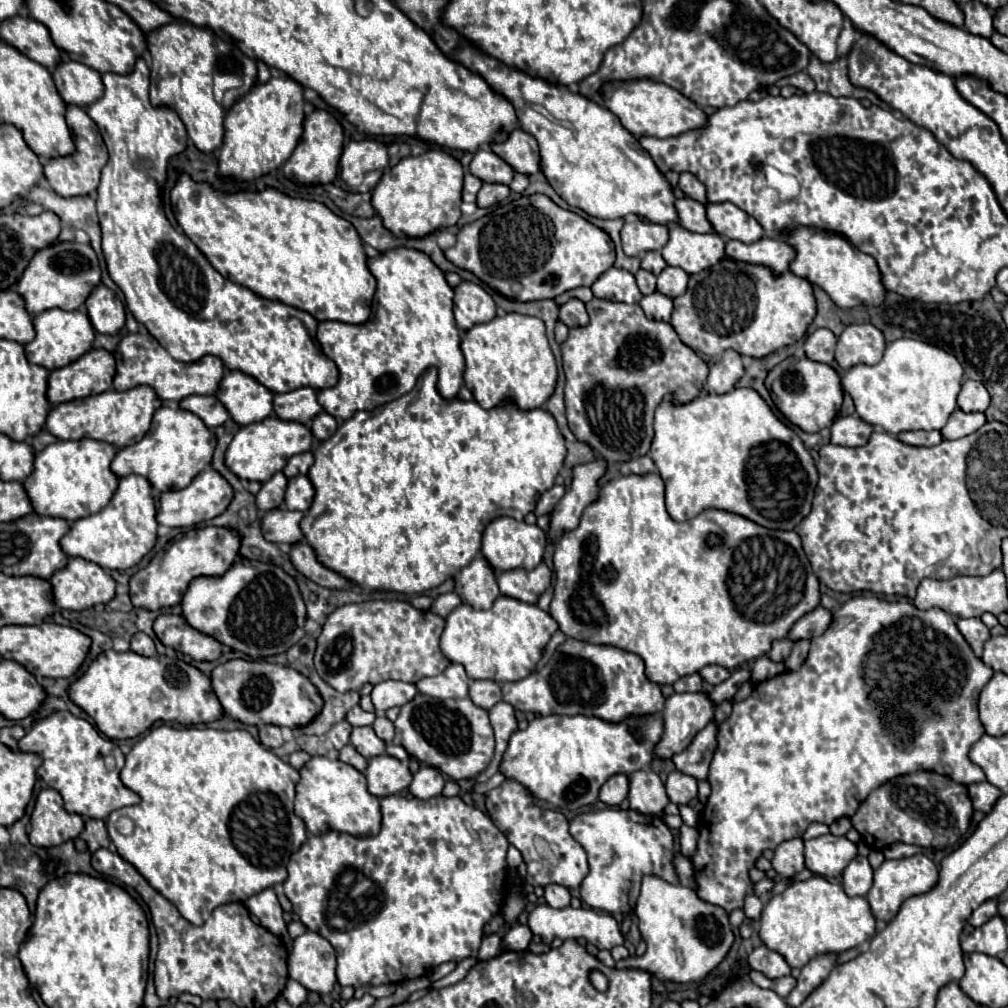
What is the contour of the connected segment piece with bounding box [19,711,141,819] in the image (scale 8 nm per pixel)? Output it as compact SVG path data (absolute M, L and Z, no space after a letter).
M69 711L53 713L35 723L19 741L19 749L43 757L37 770L38 778L61 793L69 813L77 813L85 819L107 819L111 811L141 801L141 797L125 787L119 777L125 759L119 745L103 737L89 721L75 717Z

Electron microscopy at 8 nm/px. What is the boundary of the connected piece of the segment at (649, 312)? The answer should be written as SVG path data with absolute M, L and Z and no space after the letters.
M655 291L653 295L645 295L639 305L643 307L647 319L655 319L655 321L669 321L671 313L673 313L673 299Z

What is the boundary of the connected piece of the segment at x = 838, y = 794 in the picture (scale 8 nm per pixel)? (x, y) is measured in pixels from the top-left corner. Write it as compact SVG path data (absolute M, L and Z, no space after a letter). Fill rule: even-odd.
M853 597L849 599L845 605L841 605L835 613L833 613L833 621L829 625L829 629L811 641L811 649L809 649L809 655L805 659L805 663L801 665L799 671L789 671L789 673L781 673L773 679L767 679L759 685L755 685L753 693L749 699L741 701L741 703L735 703L733 705L733 713L729 715L729 719L719 727L717 731L717 749L715 749L715 755L713 755L713 761L711 761L711 767L709 767L709 783L711 783L711 795L705 803L705 809L703 809L703 815L701 815L701 821L697 825L699 829L699 843L697 843L697 851L693 853L691 857L691 863L693 863L693 871L695 871L695 883L697 883L697 897L705 903L711 903L711 905L717 905L717 907L723 907L727 913L735 911L735 909L743 909L743 901L747 895L755 895L753 891L753 881L749 877L749 869L755 867L755 861L763 855L765 849L775 849L779 847L783 841L787 839L795 839L795 837L801 837L805 833L805 829L811 825L811 823L825 823L825 825L831 825L835 819L839 817L853 817L859 809L859 805L865 801L865 797L885 785L887 781L891 781L893 777L899 777L899 775L909 775L909 773L915 773L915 771L935 771L939 775L945 775L949 779L953 779L955 783L961 783L961 785L971 785L971 783L981 783L985 781L985 773L981 771L981 767L973 765L967 757L971 745L975 745L981 735L985 733L981 721L979 721L979 713L977 713L977 701L975 701L975 695L979 697L983 685L993 677L993 669L991 667L985 667L985 663L973 655L971 647L967 645L967 641L963 639L963 635L959 633L957 625L955 625L955 619L941 611L941 609L927 609L927 611L921 611L917 609L913 603L909 601L895 601L895 603L889 603L885 599L879 599L879 597ZM881 643L881 657L889 657L887 661L887 679L891 681L891 685L901 685L901 691L895 691L897 697L895 697L895 703L897 703L897 717L895 717L895 731L891 729L891 725L885 725L883 721L883 713L879 709L877 703L873 703L869 699L869 691L865 687L865 679L863 679L863 663L865 663L865 657L867 653L873 649L873 645Z

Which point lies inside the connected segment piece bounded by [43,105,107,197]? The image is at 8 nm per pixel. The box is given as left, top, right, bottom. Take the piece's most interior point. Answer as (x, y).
(77, 174)

